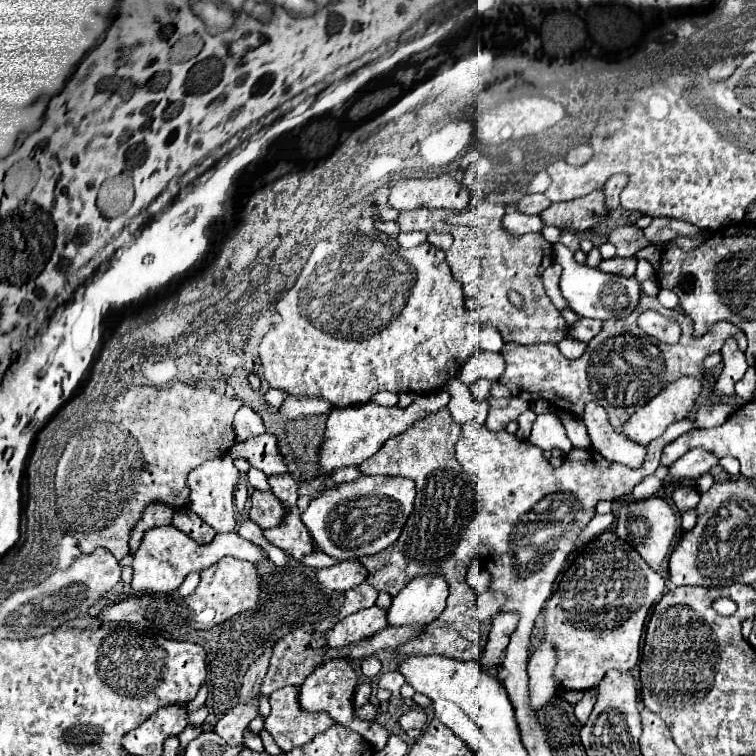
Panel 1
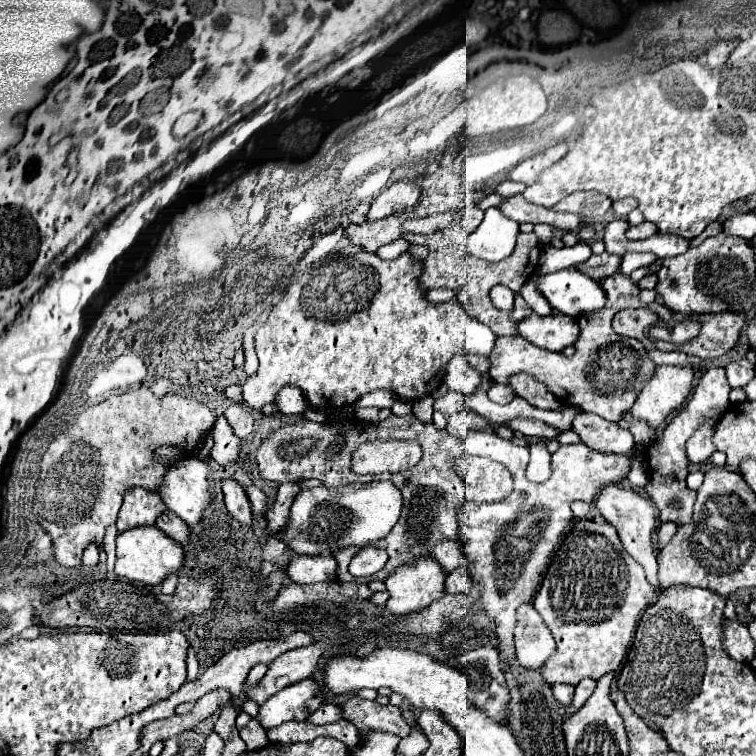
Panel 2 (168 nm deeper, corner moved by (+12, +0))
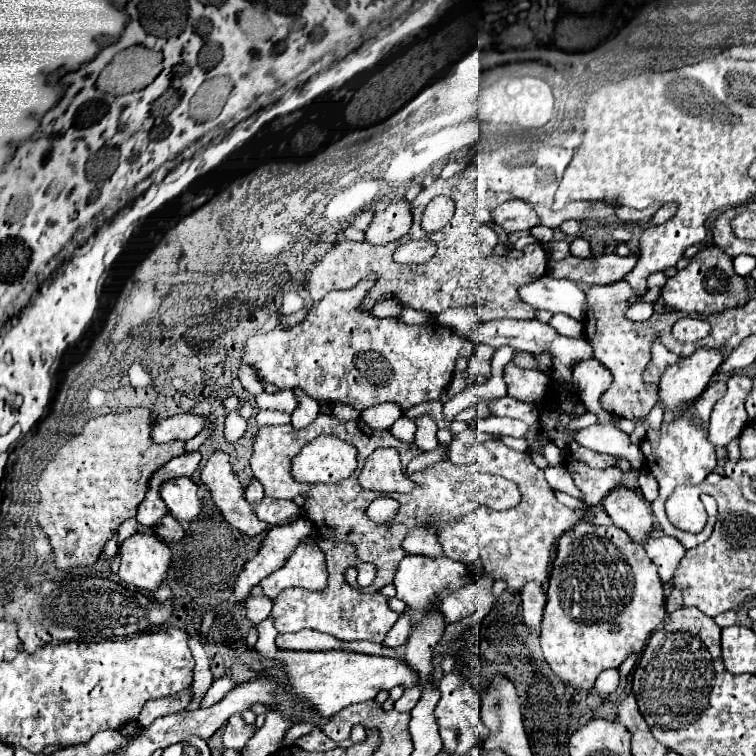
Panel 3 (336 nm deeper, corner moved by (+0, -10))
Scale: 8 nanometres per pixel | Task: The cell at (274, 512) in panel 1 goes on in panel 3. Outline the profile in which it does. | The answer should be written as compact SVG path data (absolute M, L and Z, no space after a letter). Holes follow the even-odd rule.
M214 451L202 469L202 483L210 489L224 519L244 535L260 535L270 525L256 519L254 507L244 499L244 489L228 463L228 453Z

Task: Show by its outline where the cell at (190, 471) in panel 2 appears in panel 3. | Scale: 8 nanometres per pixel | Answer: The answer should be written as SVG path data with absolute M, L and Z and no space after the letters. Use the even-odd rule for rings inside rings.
M176 477L172 481L166 481L162 485L162 499L180 523L194 521L202 511L198 487L190 477Z

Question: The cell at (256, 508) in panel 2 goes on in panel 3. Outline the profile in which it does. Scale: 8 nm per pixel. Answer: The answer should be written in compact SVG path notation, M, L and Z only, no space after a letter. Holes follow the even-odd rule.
M256 479L246 487L246 499L250 505L256 505L256 503L260 503L260 499L264 499L264 489Z

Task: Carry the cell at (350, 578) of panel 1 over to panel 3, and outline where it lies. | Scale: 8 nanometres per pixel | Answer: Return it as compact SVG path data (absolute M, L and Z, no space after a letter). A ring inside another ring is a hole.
M306 539L296 547L286 565L266 579L262 579L260 587L264 595L276 597L282 589L302 587L308 591L322 591L328 585L328 569L324 563L324 553L320 549L308 547Z

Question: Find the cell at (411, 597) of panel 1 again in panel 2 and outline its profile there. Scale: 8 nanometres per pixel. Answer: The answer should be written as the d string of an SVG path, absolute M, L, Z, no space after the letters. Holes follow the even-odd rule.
M432 557L410 559L386 579L390 593L386 609L396 615L422 611L444 593L444 579L446 573L442 565Z

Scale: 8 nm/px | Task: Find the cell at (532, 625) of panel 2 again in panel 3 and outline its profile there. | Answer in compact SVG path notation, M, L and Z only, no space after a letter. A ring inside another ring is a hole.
M528 583L522 591L522 621L526 629L534 635L542 631L542 609L546 605L544 589L536 583Z

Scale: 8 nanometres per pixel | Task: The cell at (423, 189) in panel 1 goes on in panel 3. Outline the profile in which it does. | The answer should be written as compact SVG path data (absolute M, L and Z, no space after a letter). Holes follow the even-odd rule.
M410 201L392 203L374 215L372 225L366 229L366 241L374 245L386 245L390 241L398 241L408 233L410 229L410 225L406 225L408 221L412 225ZM394 205L398 205L398 209Z

